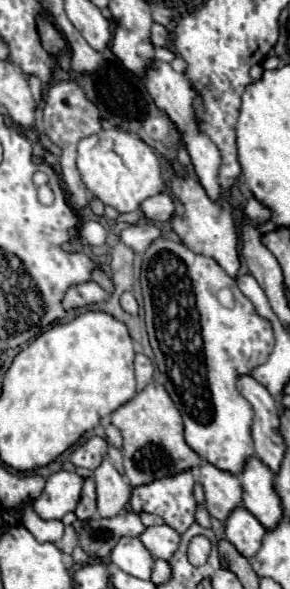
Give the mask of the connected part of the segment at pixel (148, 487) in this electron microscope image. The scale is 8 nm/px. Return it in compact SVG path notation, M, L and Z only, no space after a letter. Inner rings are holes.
M191 469L181 471L173 477L161 477L161 479L155 479L151 483L139 485L131 491L131 499L129 499L131 511L135 511L137 515L143 513L143 511L159 515L177 533L185 533L191 527L191 523L195 521L195 509L197 509L197 503L193 499L193 485L195 485L195 479L193 479Z

